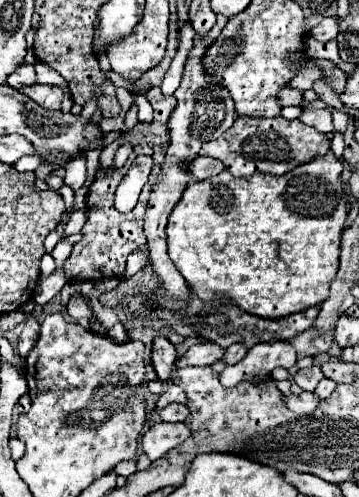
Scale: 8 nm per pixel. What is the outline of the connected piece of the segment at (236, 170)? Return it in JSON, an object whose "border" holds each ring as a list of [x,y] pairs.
{"border":[[[239,116],[235,124],[217,140],[205,142],[201,146],[201,156],[217,158],[233,176],[249,176],[255,172],[285,174],[295,166],[309,162],[317,154],[329,152],[329,140],[325,134],[317,132],[311,126],[305,126],[299,120],[285,120],[283,116],[273,118],[245,118]]]}

